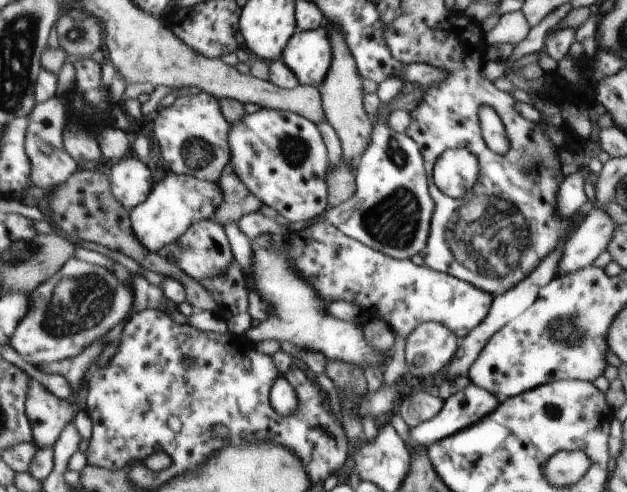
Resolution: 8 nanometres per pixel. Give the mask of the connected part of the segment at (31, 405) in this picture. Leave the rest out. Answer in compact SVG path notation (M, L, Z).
M30 380L29 401L26 402L30 423L33 424L33 443L39 450L53 448L64 428L73 422L77 407L72 401L58 398L38 380Z

